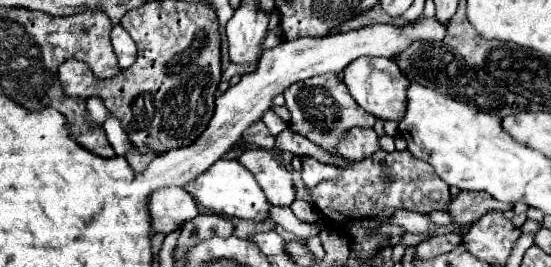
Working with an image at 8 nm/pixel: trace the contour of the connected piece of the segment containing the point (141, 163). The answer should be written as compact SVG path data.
M134 147L134 149L126 155L126 161L128 161L128 165L130 165L134 171L144 171L144 169L150 165L150 161L152 161L154 157L156 157L154 153L142 155L142 153L138 153L136 147Z

